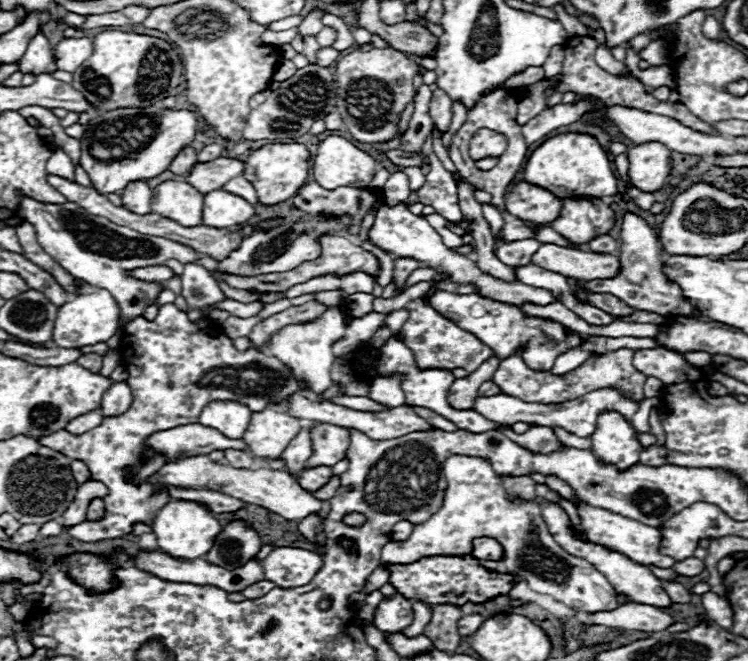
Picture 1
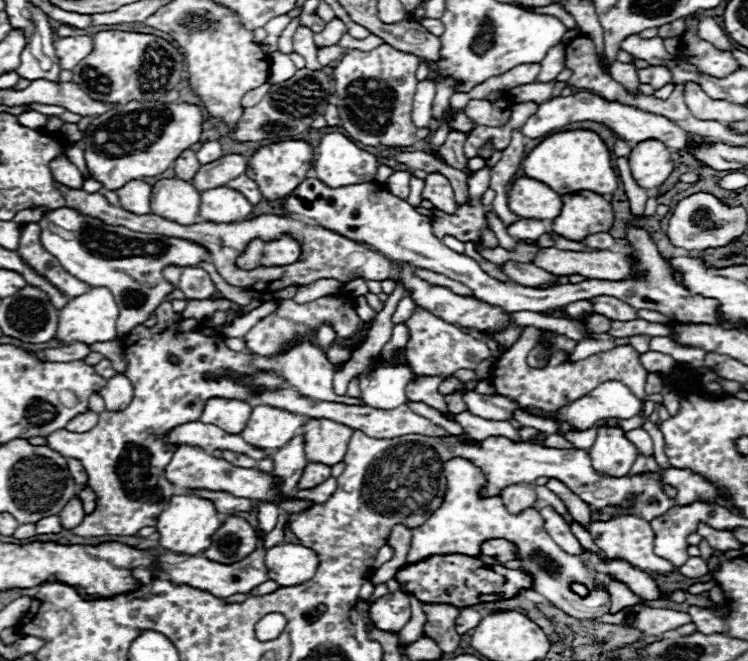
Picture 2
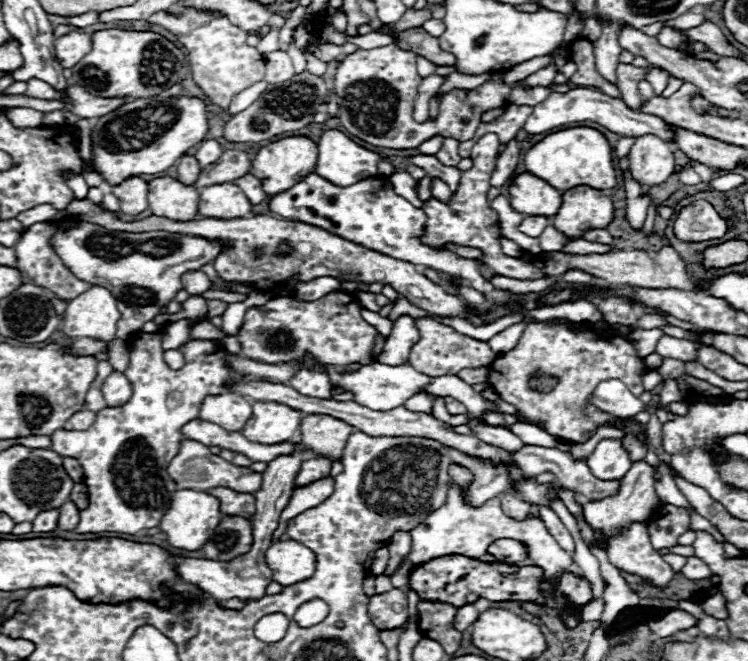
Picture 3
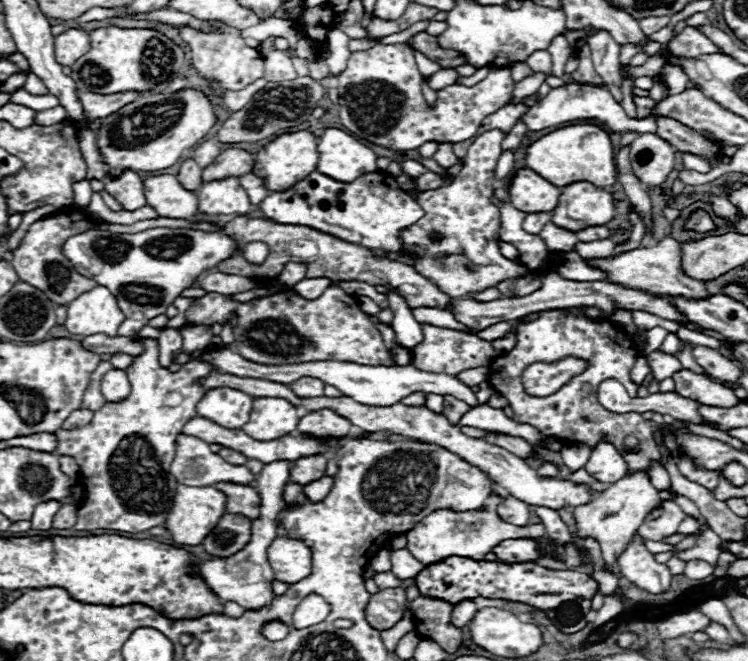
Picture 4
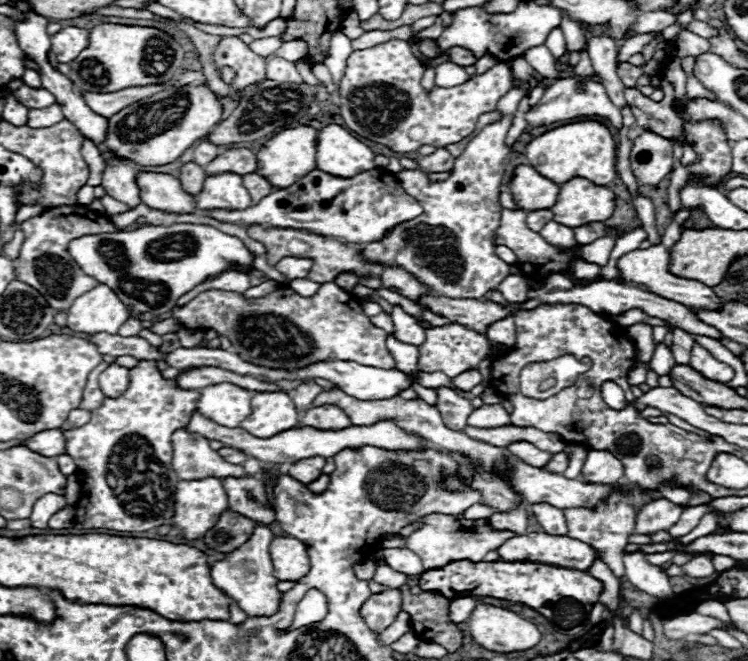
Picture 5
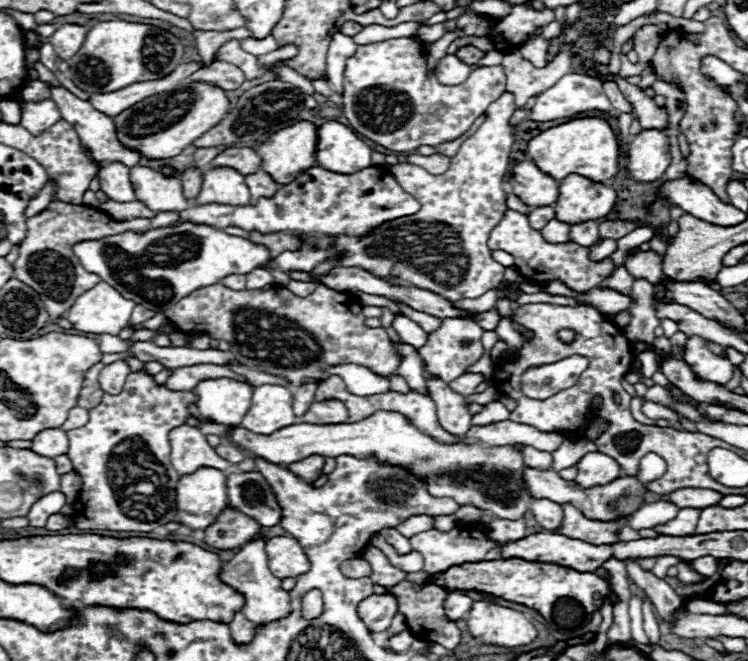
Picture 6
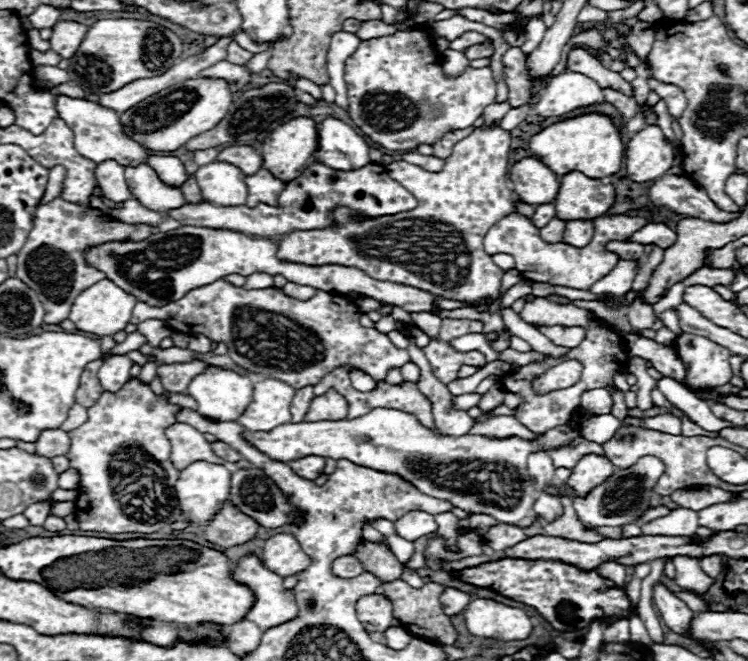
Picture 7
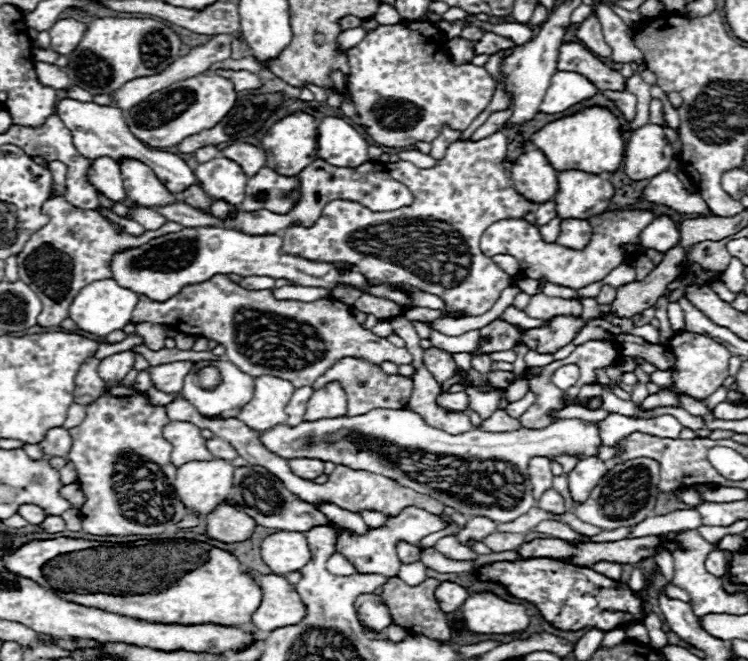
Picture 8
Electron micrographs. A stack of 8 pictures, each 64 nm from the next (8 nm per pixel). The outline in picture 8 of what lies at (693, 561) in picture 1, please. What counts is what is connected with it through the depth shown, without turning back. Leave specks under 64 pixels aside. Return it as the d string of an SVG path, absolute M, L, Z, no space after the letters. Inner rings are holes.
M724 550L710 552L706 558L706 568L714 576L724 576L728 572L728 556L724 554Z

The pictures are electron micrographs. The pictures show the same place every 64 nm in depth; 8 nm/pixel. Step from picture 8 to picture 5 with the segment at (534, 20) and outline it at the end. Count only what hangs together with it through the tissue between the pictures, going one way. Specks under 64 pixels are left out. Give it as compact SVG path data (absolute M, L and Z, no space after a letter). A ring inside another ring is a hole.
M542 44L542 46L534 46L534 48L528 48L522 58L542 76L546 78L554 78L556 76L556 60L552 56L552 52Z

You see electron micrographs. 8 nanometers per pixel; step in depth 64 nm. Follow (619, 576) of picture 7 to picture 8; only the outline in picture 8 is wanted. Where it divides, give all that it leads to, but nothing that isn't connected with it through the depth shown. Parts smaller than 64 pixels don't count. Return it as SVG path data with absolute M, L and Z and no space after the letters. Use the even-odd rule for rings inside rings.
M600 561L590 568L604 574L604 576L608 576L608 578L612 578L612 580L620 580L620 576L622 576L622 566L618 563Z

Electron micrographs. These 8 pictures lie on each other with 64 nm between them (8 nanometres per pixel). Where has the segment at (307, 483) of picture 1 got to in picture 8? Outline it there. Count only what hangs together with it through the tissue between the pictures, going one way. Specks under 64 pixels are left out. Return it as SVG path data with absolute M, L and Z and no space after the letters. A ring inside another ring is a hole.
M292 458L290 460L290 468L296 476L306 478L306 480L314 480L322 474L324 470L324 462L322 460L314 460L314 458Z

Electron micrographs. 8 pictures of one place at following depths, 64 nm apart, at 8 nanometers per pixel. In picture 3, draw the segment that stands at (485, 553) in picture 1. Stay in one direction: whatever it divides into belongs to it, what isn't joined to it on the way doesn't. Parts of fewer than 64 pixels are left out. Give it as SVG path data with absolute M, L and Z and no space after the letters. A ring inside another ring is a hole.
M504 538L504 540L492 542L492 546L488 546L488 554L496 556L504 564L516 564L528 558L528 548L524 548L524 542Z

